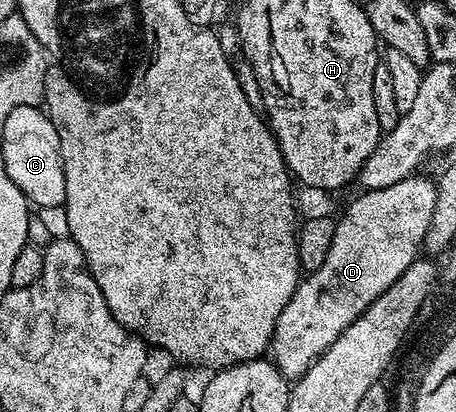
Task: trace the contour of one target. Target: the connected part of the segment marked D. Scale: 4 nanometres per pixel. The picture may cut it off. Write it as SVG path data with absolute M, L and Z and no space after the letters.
M411 176L388 188L368 190L359 193L359 198L350 202L350 207L337 219L334 227L332 248L328 248L328 257L318 270L311 270L299 281L296 292L284 302L284 312L276 320L274 335L270 341L269 353L282 377L297 380L318 359L327 348L372 304L380 297L419 257L418 249L423 249L428 224L432 218L432 208L436 206L437 185L426 178Z

